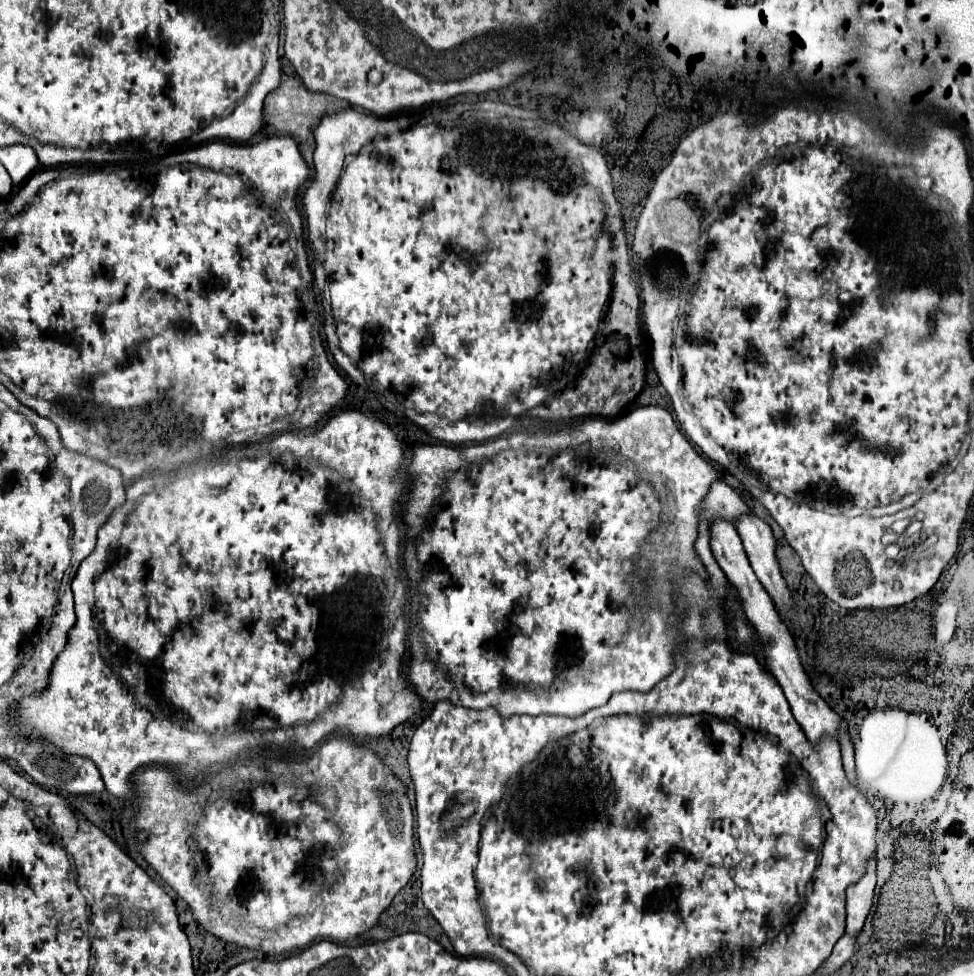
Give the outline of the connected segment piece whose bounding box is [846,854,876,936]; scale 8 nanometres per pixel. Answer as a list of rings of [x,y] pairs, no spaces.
[[[872,854],[870,862],[866,864],[864,878],[860,878],[856,884],[852,884],[846,892],[846,934],[858,936],[864,920],[872,908],[876,888],[876,858]]]

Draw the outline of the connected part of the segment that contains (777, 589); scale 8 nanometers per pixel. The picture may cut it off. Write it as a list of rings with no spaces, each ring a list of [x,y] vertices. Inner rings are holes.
[[[748,514],[736,522],[736,530],[744,542],[744,550],[748,554],[748,560],[750,560],[750,566],[756,578],[766,588],[766,592],[772,596],[778,612],[782,616],[790,616],[792,606],[794,606],[792,592],[780,572],[780,566],[774,554],[776,542],[774,542],[770,526],[758,516]]]

